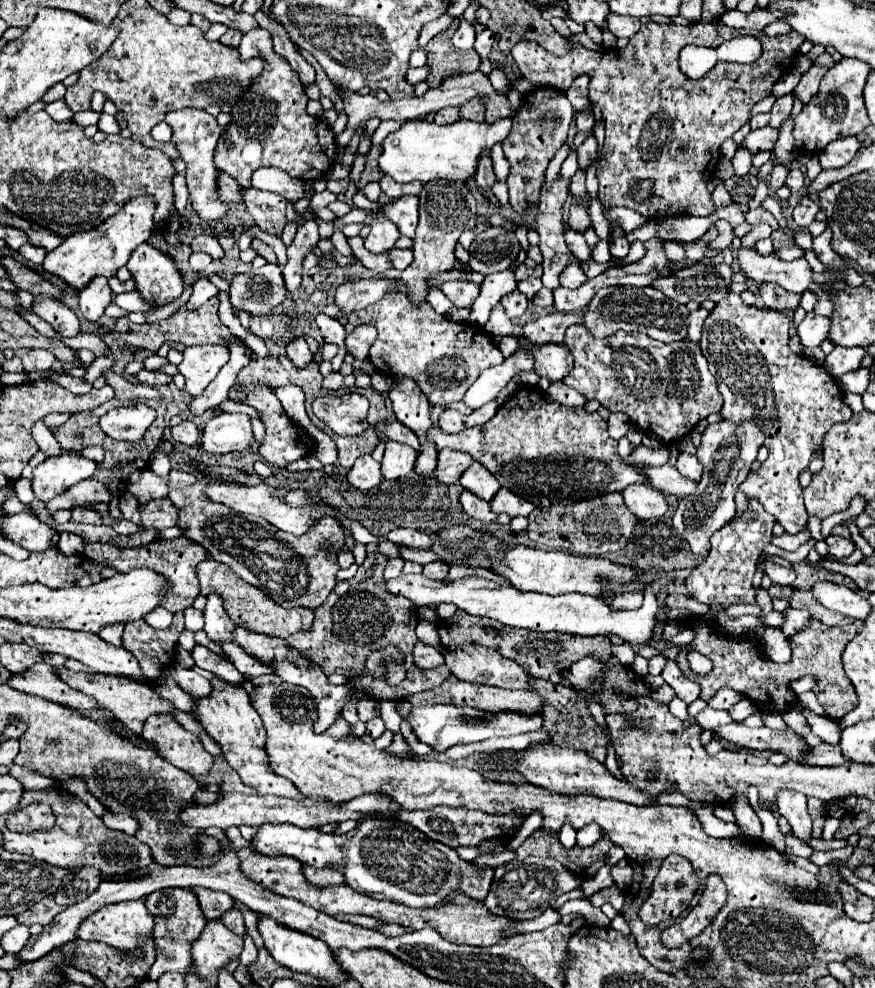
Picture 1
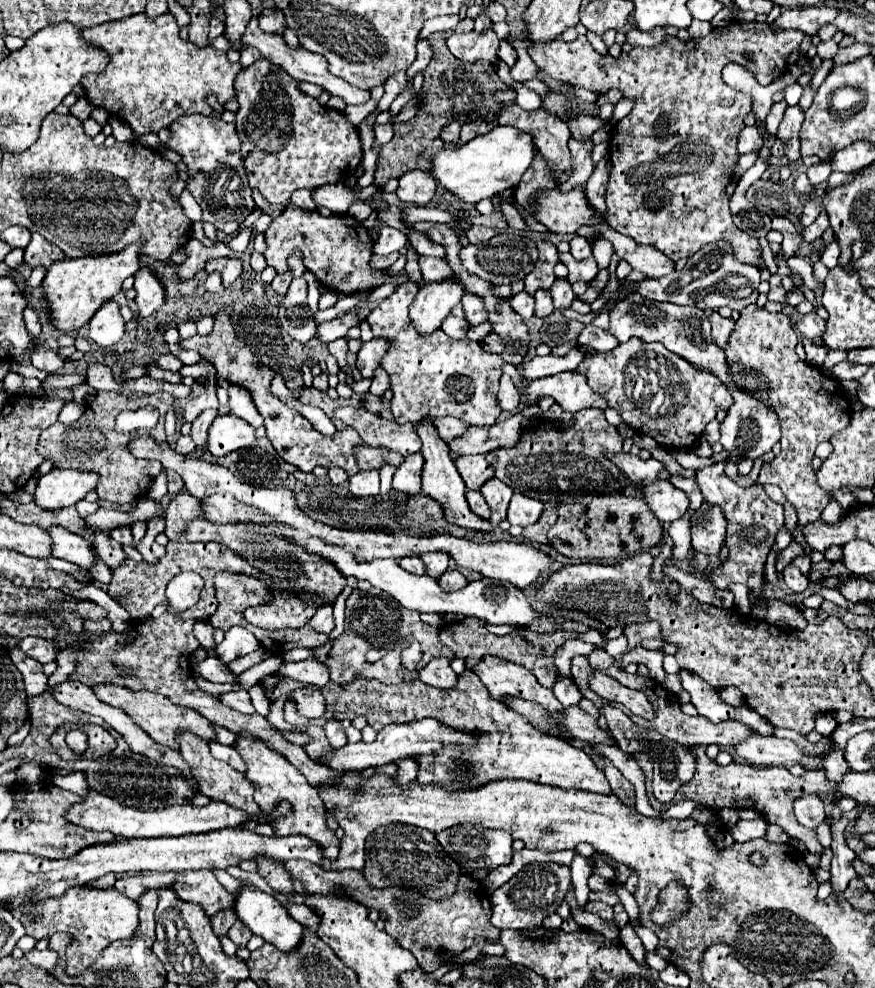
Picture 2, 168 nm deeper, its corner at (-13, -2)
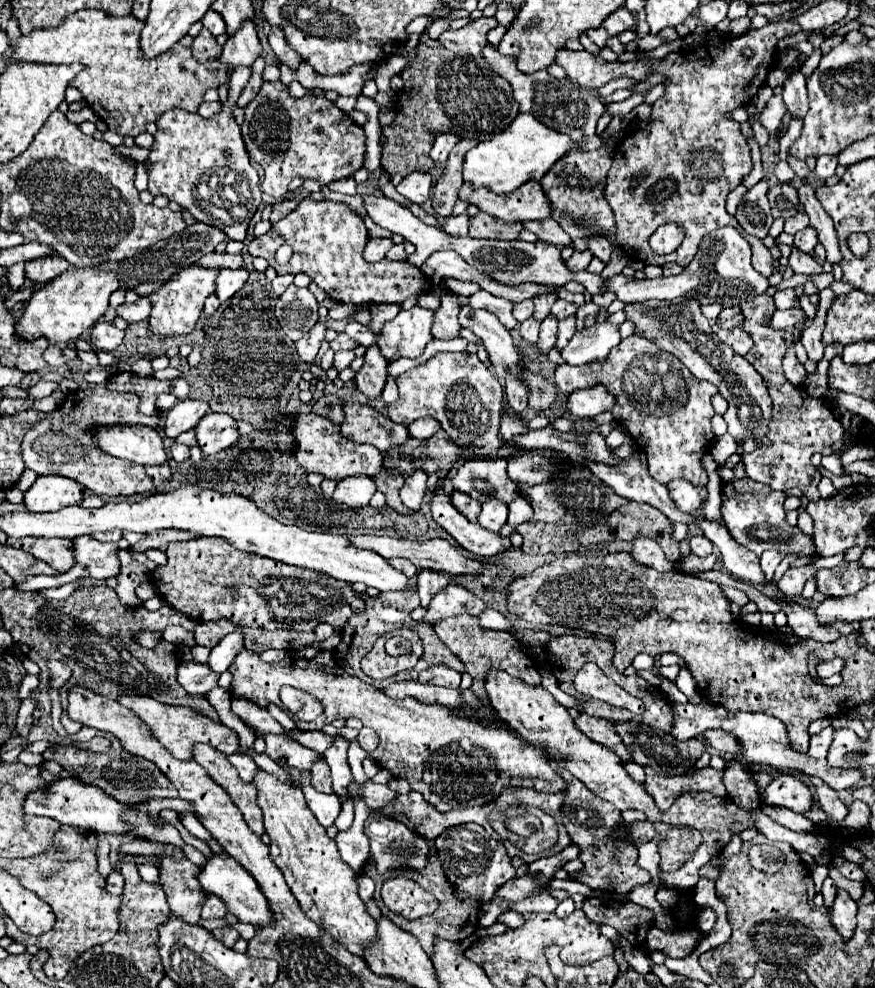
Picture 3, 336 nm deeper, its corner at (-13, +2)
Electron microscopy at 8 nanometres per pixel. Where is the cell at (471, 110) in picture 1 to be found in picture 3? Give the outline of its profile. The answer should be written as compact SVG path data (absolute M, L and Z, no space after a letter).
M461 139L449 153L447 165L443 175L439 177L437 185L433 187L433 209L437 215L451 215L453 205L459 197L459 185L463 185L461 181L461 163L465 153L475 147L477 141L475 139Z

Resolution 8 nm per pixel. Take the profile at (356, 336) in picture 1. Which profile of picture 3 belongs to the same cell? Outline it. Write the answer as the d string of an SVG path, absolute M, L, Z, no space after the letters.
M377 345L367 347L365 363L361 371L355 375L355 385L359 391L363 391L367 397L379 397L381 389L387 381L387 359L381 355Z

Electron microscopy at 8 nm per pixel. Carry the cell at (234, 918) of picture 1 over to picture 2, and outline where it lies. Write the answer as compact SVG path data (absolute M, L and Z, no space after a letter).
M235 921L235 925L229 929L227 937L237 945L237 947L245 947L249 937L251 937L251 931L247 929L247 925L243 925L241 921Z

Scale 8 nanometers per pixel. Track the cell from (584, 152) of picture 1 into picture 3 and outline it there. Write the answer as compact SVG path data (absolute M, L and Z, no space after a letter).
M593 235L593 237L585 239L585 241L587 241L587 247L591 249L591 253L593 253L595 257L599 257L603 263L609 261L611 251L613 251L613 245L611 245L609 237L605 237L605 235Z

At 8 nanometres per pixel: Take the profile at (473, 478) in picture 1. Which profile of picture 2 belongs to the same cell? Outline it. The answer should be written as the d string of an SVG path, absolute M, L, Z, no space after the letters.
M491 479L487 485L483 485L481 493L483 493L483 497L491 509L489 523L493 523L493 525L501 523L507 517L507 507L509 507L513 489L499 479Z

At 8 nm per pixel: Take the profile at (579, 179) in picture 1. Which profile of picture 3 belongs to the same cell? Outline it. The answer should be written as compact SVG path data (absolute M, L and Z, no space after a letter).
M529 181L527 185L515 189L515 193L495 195L489 189L473 191L469 185L463 185L459 197L507 223L525 219L543 221L551 217L551 205L547 205L547 195L541 189L539 181Z

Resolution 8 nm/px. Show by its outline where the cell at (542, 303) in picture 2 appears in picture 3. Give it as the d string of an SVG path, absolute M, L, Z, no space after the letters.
M535 317L523 321L523 323L521 323L521 329L519 329L521 337L523 337L525 341L529 341L529 343L535 343L537 337L539 337L539 325L541 325L541 321L537 321Z

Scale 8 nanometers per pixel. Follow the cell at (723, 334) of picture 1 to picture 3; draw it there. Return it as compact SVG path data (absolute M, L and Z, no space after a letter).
M759 295L743 303L741 313L743 313L743 331L747 331L753 339L753 347L745 355L745 359L761 373L773 399L773 419L769 427L769 439L773 441L773 445L757 447L753 453L745 453L743 455L745 473L749 479L767 483L779 491L797 487L809 501L819 501L821 497L817 485L821 481L821 473L811 465L811 455L843 439L845 429L827 399L815 399L801 385L793 385L791 381L787 381L783 373L783 357L787 349L793 345L795 337L793 331L771 329L771 325L767 325L767 317L775 313L773 297Z

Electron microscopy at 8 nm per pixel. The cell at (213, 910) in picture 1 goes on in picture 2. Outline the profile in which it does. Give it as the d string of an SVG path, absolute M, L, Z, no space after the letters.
M183 871L177 873L173 891L181 901L201 905L211 917L219 909L233 907L233 895L225 891L211 871Z

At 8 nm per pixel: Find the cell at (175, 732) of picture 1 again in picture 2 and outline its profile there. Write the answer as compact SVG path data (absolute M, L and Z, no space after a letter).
M183 733L183 735L179 735L179 745L181 745L181 755L191 765L191 773L193 773L195 781L199 783L199 791L205 797L209 797L213 801L229 803L231 807L237 807L237 809L249 813L255 819L261 815L259 805L253 801L253 785L251 785L251 781L243 773L239 773L231 765L227 765L225 761L213 759L207 741L203 741L201 737L195 737L193 733Z

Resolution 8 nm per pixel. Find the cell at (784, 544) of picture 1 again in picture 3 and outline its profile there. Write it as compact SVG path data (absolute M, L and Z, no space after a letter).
M777 549L765 551L765 553L761 555L761 569L763 569L763 573L765 573L767 581L771 581L771 579L773 579L775 567L781 563L781 559L783 559L783 553L779 553Z

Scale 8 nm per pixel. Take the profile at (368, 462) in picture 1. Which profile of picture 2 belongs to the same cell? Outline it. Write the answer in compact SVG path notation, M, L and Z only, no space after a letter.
M359 471L349 477L349 493L353 497L375 497L379 493L379 471Z

